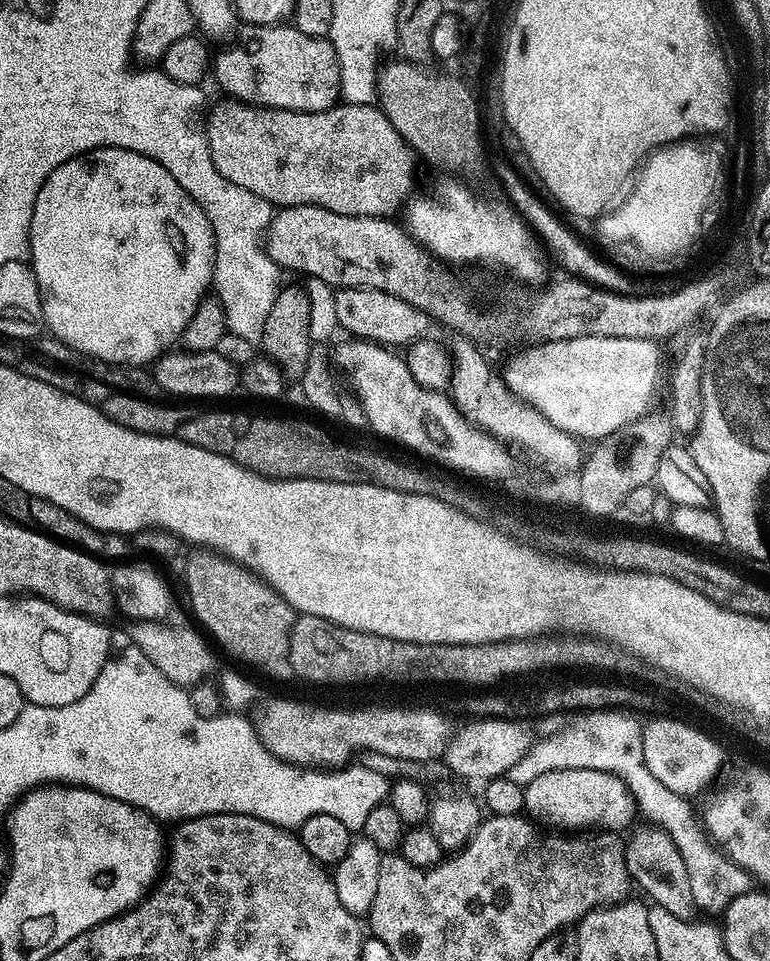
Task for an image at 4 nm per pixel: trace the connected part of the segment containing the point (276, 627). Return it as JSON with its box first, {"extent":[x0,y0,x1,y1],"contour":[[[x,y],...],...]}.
{"extent":[184,546,298,679],"contour":[[[194,546],[188,551],[184,572],[190,606],[212,634],[211,639],[236,659],[260,666],[274,678],[291,679],[289,646],[293,624],[298,617],[296,610],[255,572],[235,559],[207,546]]]}

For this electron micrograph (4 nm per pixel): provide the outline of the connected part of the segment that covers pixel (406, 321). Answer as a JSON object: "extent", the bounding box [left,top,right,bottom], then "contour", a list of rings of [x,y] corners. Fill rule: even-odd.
{"extent":[334,287,429,346],"contour":[[[337,287],[335,293],[334,305],[338,322],[345,333],[348,331],[349,337],[371,340],[381,346],[408,346],[429,331],[429,313],[412,307],[402,297],[391,296],[368,287]]]}

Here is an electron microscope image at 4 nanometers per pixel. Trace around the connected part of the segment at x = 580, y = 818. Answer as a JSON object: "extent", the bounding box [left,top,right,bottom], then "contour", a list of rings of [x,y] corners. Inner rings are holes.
{"extent":[524,769,634,834],"contour":[[[562,769],[542,773],[527,784],[524,788],[524,806],[529,817],[535,818],[540,824],[541,822],[553,824],[556,827],[553,829],[556,830],[596,827],[596,830],[607,830],[609,833],[616,834],[631,822],[634,798],[626,782],[614,773],[602,773],[601,770]]]}

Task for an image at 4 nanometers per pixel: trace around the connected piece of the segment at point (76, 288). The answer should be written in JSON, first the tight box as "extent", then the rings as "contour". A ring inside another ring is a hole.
{"extent":[28,146,218,366],"contour":[[[101,146],[95,149],[90,159],[96,165],[87,164],[87,159],[77,158],[67,160],[62,166],[55,168],[34,202],[32,229],[28,235],[30,267],[40,287],[44,322],[51,335],[73,348],[75,352],[81,352],[83,356],[91,356],[93,360],[99,360],[109,366],[141,366],[140,364],[148,363],[151,365],[173,347],[171,344],[175,340],[177,343],[183,337],[190,318],[194,318],[194,310],[200,301],[205,299],[207,292],[204,291],[207,288],[209,291],[214,280],[218,251],[216,239],[212,237],[212,227],[198,202],[194,202],[194,198],[190,198],[190,194],[186,194],[186,190],[182,190],[176,179],[156,160],[135,150],[115,146]]]}

